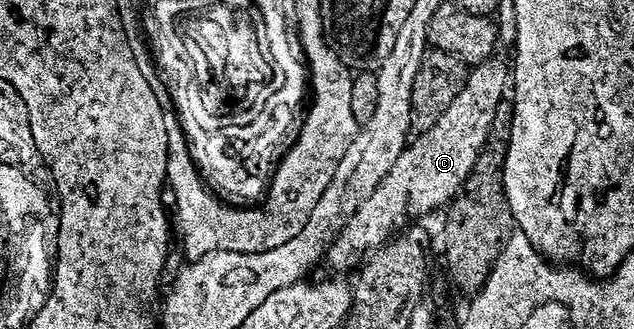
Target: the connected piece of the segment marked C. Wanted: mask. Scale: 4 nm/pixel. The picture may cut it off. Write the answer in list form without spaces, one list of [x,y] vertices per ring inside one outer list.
[[[495,55],[489,57],[487,61],[482,61],[473,66],[467,72],[464,87],[460,87],[460,95],[448,103],[448,111],[428,127],[428,131],[417,134],[407,144],[404,151],[400,151],[400,159],[392,163],[392,171],[380,179],[376,191],[360,203],[360,207],[354,213],[347,216],[346,221],[342,224],[342,230],[334,236],[333,243],[326,248],[325,264],[330,264],[335,269],[335,274],[346,275],[351,271],[357,270],[363,264],[364,258],[371,252],[385,245],[391,240],[392,234],[399,228],[398,224],[405,219],[409,213],[430,213],[433,209],[441,210],[449,205],[450,200],[458,193],[458,189],[468,179],[472,171],[472,163],[476,163],[476,155],[484,147],[484,139],[488,139],[488,127],[492,127],[492,115],[496,115],[496,103],[504,100],[505,91],[508,89],[508,65],[500,59],[501,56]]]

